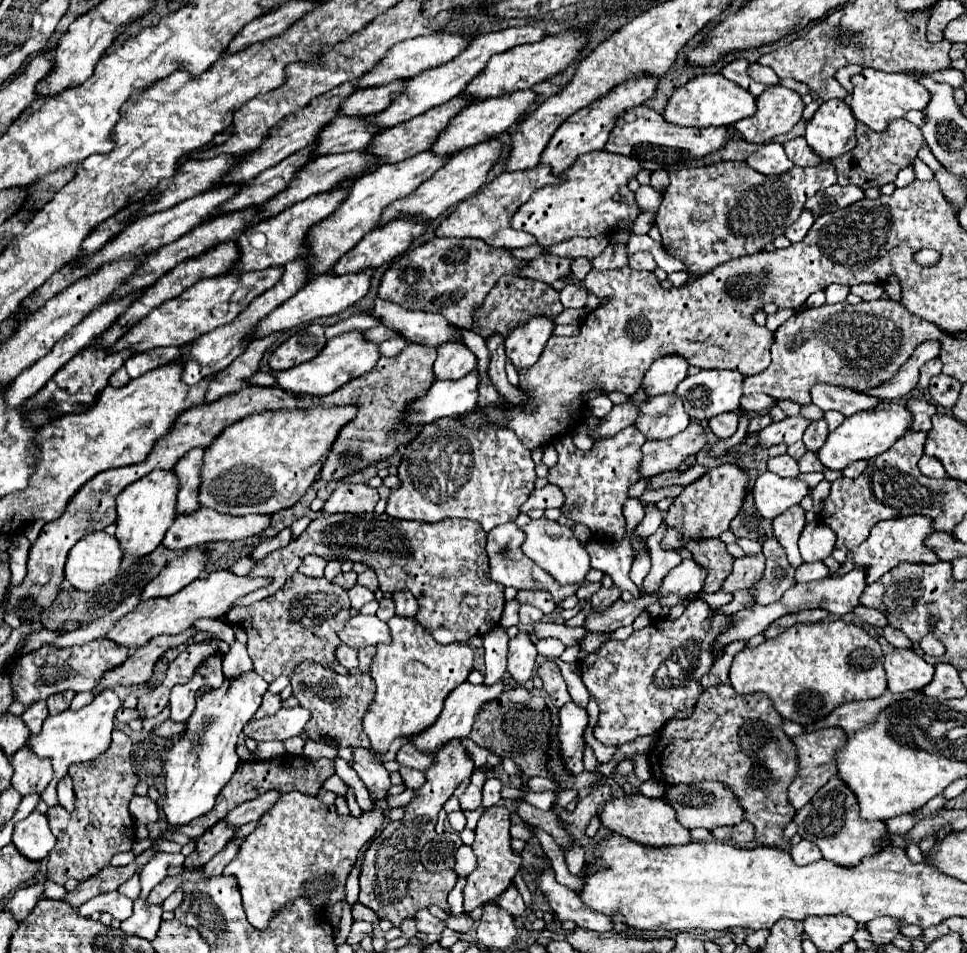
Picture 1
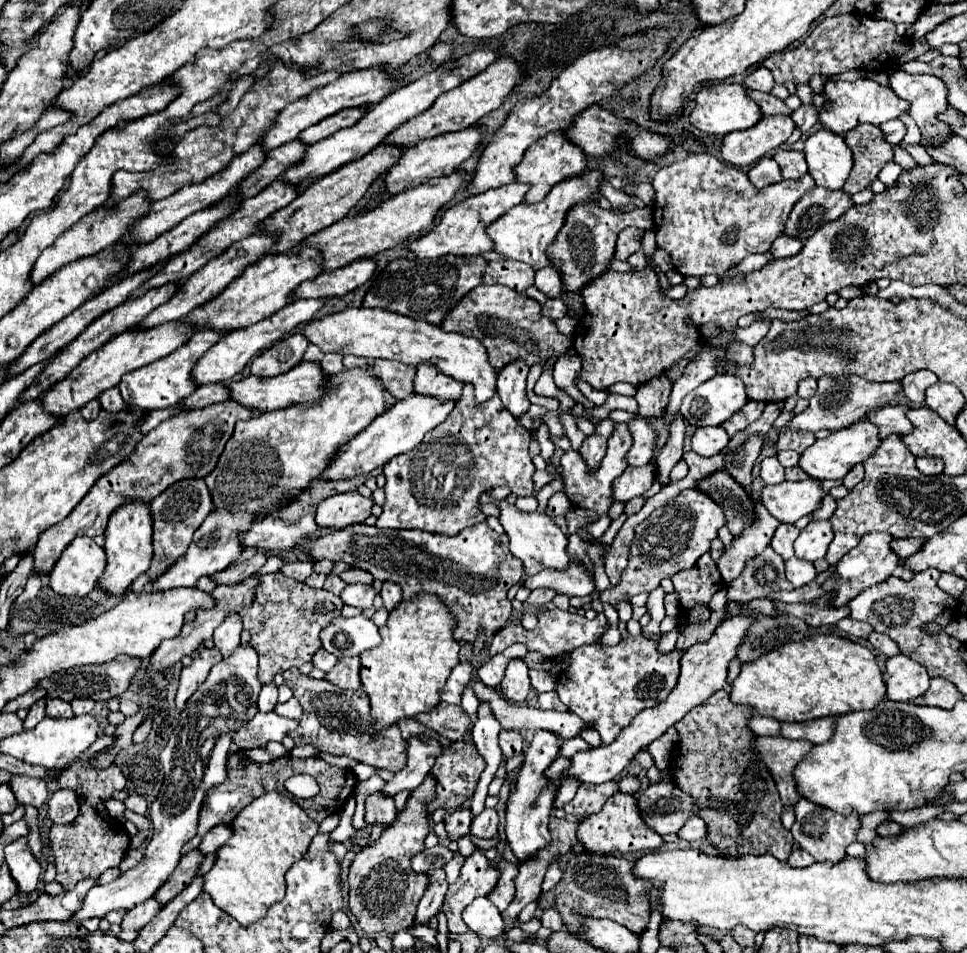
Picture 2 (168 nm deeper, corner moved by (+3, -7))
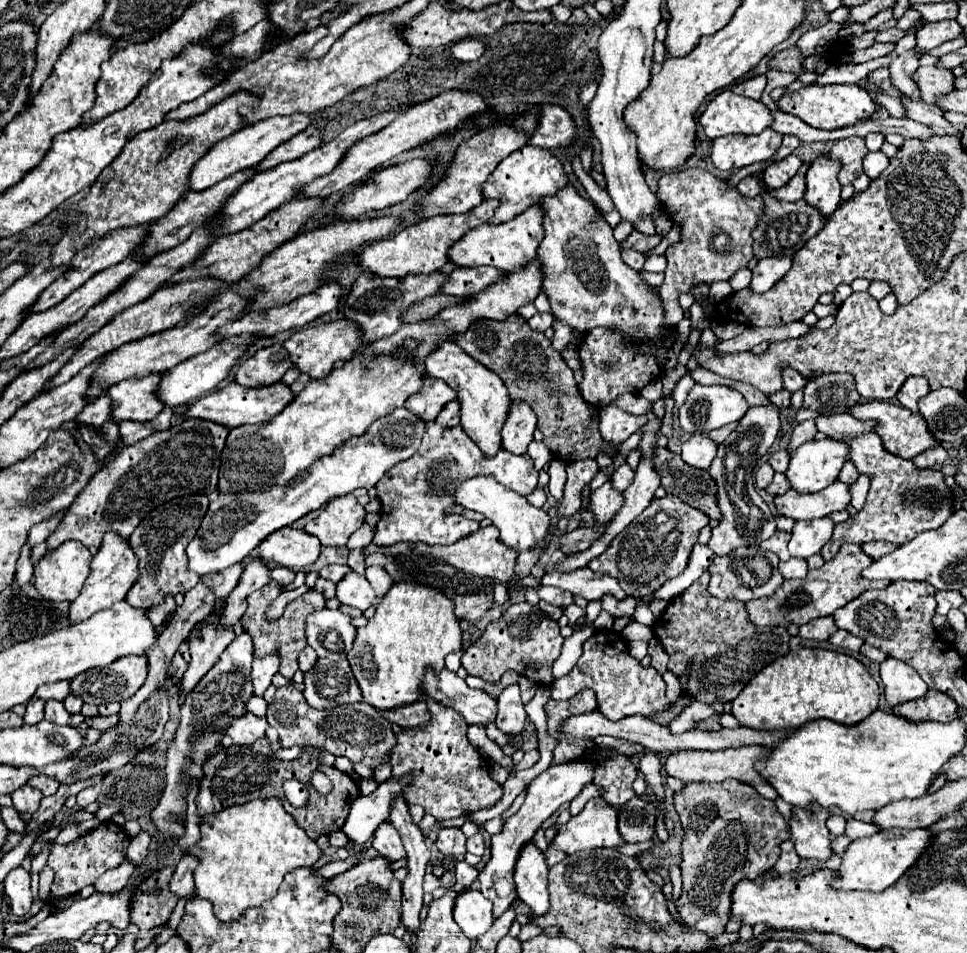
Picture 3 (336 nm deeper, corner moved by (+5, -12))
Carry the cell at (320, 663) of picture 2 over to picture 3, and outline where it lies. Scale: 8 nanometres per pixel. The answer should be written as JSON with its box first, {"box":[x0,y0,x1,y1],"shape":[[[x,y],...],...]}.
{"box":[299,645,317,673],"shape":[[[307,645],[305,651],[301,651],[301,655],[299,655],[299,669],[305,673],[315,665],[315,661],[317,661],[317,653]]]}

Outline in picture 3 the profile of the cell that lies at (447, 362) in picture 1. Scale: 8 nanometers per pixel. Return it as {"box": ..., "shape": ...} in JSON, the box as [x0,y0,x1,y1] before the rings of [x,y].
{"box":[405,377,455,423],"shape":[[[427,377],[423,381],[423,387],[419,393],[411,395],[407,401],[405,401],[405,407],[417,415],[419,419],[423,419],[425,423],[435,419],[441,409],[445,407],[445,403],[453,401],[455,395],[453,395],[453,389],[441,381],[441,379],[433,379],[433,377]]]}

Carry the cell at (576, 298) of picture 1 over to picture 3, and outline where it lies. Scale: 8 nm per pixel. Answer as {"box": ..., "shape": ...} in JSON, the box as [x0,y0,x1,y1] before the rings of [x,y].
{"box":[527,313,553,331],"shape":[[[535,313],[527,323],[529,323],[529,327],[531,329],[535,329],[535,331],[547,331],[549,327],[551,327],[551,321],[553,321],[553,317],[551,317],[551,313]]]}

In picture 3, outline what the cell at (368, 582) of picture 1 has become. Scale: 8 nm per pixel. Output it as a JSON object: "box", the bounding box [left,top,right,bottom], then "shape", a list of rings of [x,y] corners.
{"box":[319,565,351,583],"shape":[[[327,565],[327,567],[323,567],[323,569],[319,571],[319,577],[337,583],[337,581],[341,581],[341,579],[345,577],[345,573],[349,573],[349,571],[351,571],[349,565]]]}

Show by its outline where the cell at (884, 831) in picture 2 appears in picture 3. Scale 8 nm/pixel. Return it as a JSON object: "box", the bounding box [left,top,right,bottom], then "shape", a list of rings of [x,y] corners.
{"box":[845,819,880,841],"shape":[[[848,819],[845,834],[853,841],[862,837],[868,837],[878,833],[880,829],[872,823],[865,823],[855,819]]]}

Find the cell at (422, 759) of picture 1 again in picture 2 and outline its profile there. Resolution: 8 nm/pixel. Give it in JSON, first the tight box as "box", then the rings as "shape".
{"box":[283,668,407,774],"shape":[[[299,668],[285,670],[283,678],[285,678],[285,684],[293,690],[293,696],[303,706],[303,718],[299,722],[299,728],[293,734],[289,734],[297,746],[311,744],[311,746],[317,746],[321,752],[329,752],[335,756],[345,754],[359,762],[365,762],[395,774],[403,770],[407,758],[405,758],[405,750],[397,748],[397,726],[387,728],[377,738],[371,736],[373,724],[369,714],[369,698],[363,690],[339,690],[339,686],[327,680],[317,680],[307,674],[301,674]]]}

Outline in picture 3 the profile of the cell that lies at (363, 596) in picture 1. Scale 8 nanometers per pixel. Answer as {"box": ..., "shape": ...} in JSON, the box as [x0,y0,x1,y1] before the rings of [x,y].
{"box":[337,571,377,611],"shape":[[[355,571],[345,575],[345,579],[341,579],[337,583],[337,599],[343,605],[351,605],[361,611],[365,611],[367,607],[377,603],[377,595],[375,595],[371,583]]]}

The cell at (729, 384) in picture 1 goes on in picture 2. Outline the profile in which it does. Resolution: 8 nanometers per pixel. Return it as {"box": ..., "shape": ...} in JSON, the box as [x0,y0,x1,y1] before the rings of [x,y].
{"box":[681,374,745,426],"shape":[[[717,374],[683,398],[681,414],[693,426],[719,426],[745,402],[743,382],[733,374]]]}

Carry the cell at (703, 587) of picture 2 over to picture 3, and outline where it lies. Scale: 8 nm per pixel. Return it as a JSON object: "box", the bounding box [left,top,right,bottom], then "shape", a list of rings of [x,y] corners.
{"box":[651,571,791,703],"shape":[[[705,571],[689,589],[685,589],[681,595],[671,599],[671,603],[667,605],[663,615],[659,619],[655,619],[651,629],[653,629],[655,637],[659,639],[659,643],[663,645],[663,649],[667,651],[667,655],[669,655],[667,669],[677,679],[681,679],[687,673],[687,667],[689,667],[689,679],[687,679],[683,689],[689,691],[689,695],[693,695],[695,701],[731,703],[743,691],[743,687],[749,683],[749,679],[757,671],[761,671],[763,667],[773,663],[777,657],[781,657],[789,651],[789,639],[791,637],[789,637],[785,627],[759,627],[759,629],[755,629],[747,621],[745,603],[741,603],[741,601],[721,601],[721,599],[713,597],[707,591],[707,583],[709,583],[709,575]]]}

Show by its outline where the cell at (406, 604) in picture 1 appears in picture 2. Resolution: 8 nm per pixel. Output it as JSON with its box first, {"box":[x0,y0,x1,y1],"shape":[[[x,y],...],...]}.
{"box":[381,582,403,612],"shape":[[[385,582],[381,588],[381,598],[383,598],[383,606],[391,612],[395,610],[395,604],[403,602],[403,594],[401,594],[401,586],[393,584],[393,582]]]}

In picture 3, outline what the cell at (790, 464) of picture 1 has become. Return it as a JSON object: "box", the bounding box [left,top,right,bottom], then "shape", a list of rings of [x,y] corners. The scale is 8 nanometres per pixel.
{"box":[755,463,775,489],"shape":[[[763,463],[763,465],[757,469],[757,473],[755,473],[755,485],[757,485],[759,489],[765,489],[765,487],[771,483],[773,473],[775,473],[775,471],[769,467],[769,463]]]}

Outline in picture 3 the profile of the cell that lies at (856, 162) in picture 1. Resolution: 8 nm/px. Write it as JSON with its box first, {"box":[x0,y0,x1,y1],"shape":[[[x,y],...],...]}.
{"box":[829,137,869,185],"shape":[[[861,137],[841,139],[831,147],[829,157],[833,157],[835,161],[841,161],[841,171],[837,177],[841,185],[853,183],[863,173],[863,157],[867,153],[869,151],[867,151],[865,141]]]}

